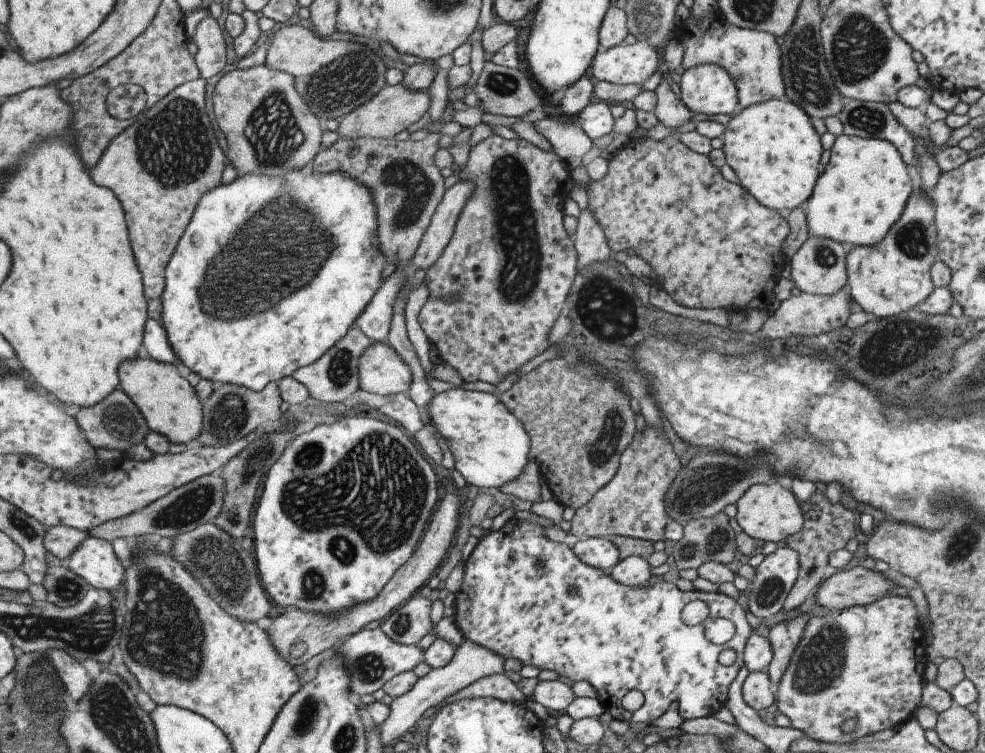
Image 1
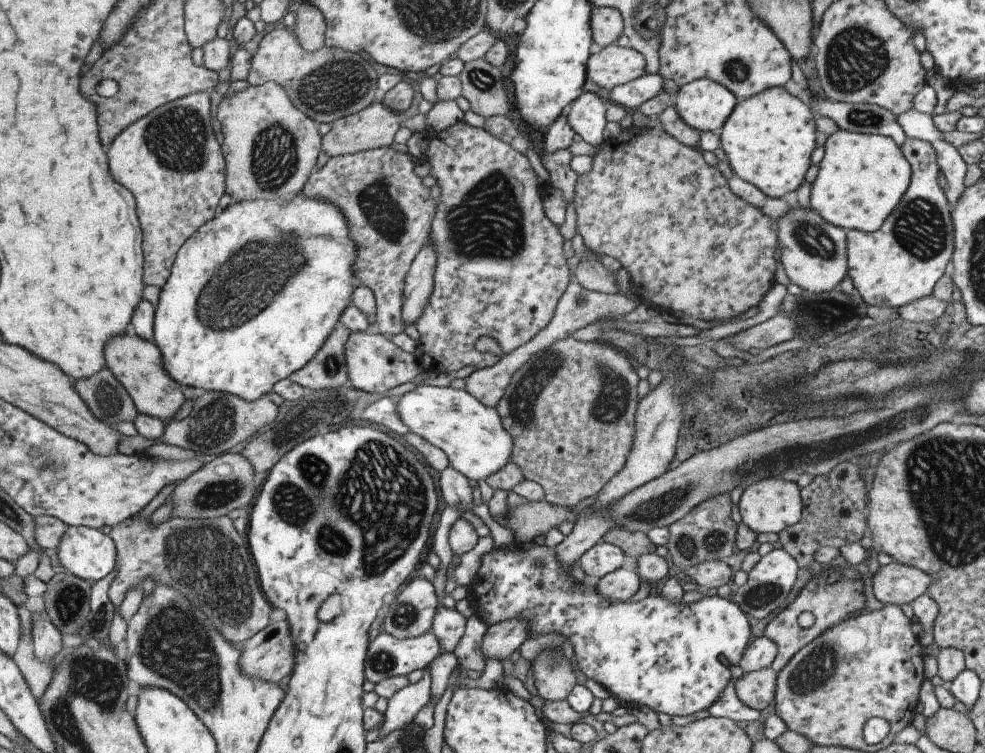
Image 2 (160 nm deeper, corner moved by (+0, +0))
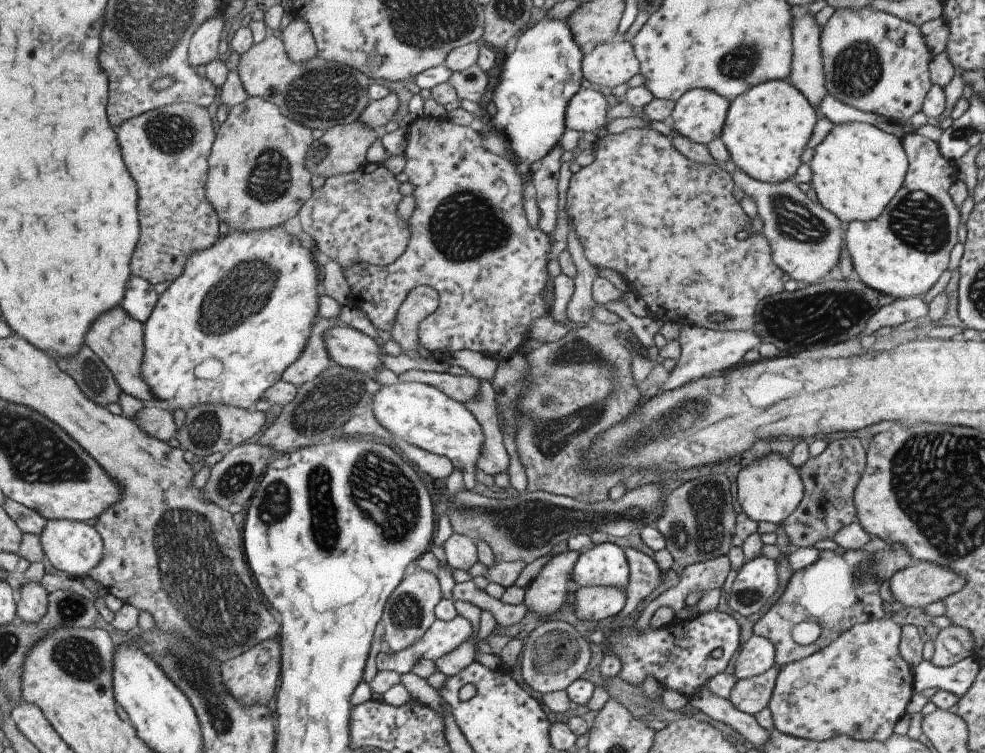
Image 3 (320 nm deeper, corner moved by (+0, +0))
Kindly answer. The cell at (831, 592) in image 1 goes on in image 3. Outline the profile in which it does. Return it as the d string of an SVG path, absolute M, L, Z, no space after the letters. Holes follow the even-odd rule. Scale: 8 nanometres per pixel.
M929 561L914 562L895 572L888 580L893 598L905 606L926 607L956 593L966 578L945 565Z

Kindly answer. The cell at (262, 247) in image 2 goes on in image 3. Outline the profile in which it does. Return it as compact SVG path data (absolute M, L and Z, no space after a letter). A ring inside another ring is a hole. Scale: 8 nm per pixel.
M283 225L266 231L240 233L233 231L211 245L208 249L194 252L185 261L182 273L171 281L169 287L157 297L143 325L143 352L140 366L141 380L149 387L149 392L163 410L171 412L181 408L187 412L191 407L202 404L220 404L238 409L251 409L263 392L280 380L281 373L301 354L305 341L310 335L311 321L316 315L317 297L321 294L321 284L317 285L317 268L313 263L310 247L301 246L299 240L288 234Z

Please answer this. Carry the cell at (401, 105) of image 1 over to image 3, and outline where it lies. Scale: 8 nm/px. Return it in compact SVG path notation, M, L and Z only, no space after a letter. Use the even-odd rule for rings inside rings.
M359 120L328 128L324 130L322 136L310 144L304 167L312 175L317 174L325 179L353 172L365 162L365 151L369 148L369 144L381 134L381 131L367 128Z

